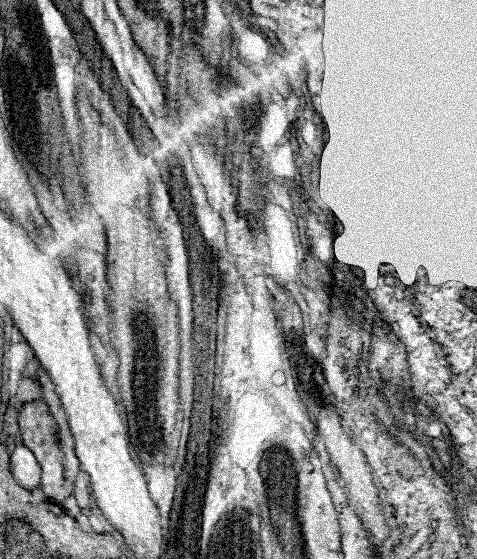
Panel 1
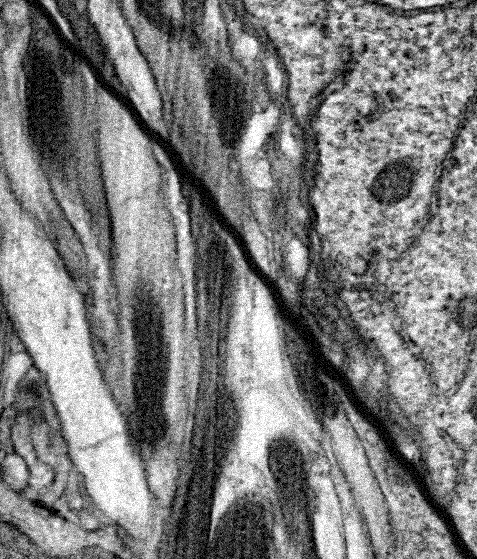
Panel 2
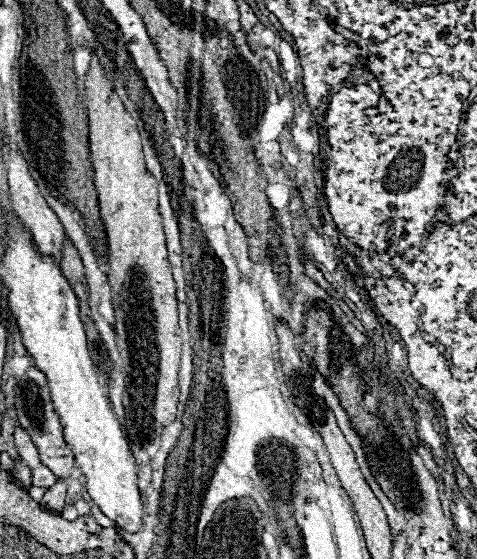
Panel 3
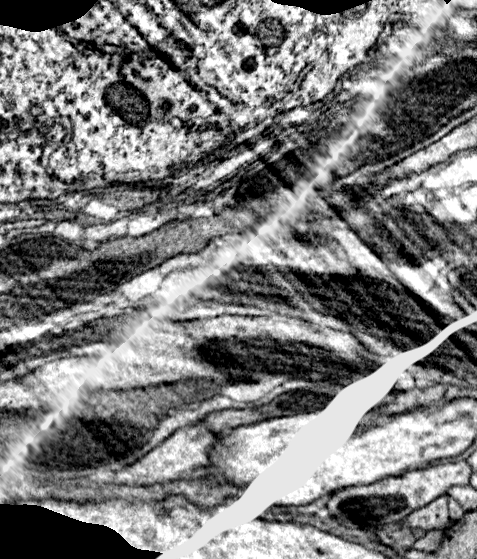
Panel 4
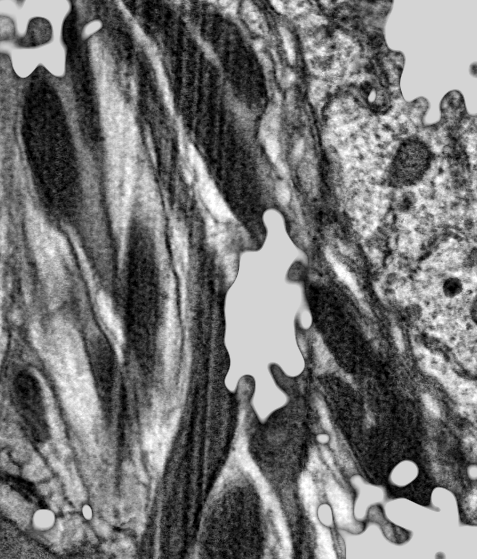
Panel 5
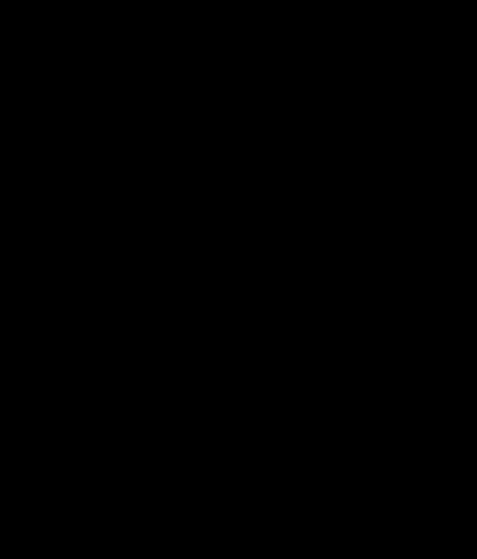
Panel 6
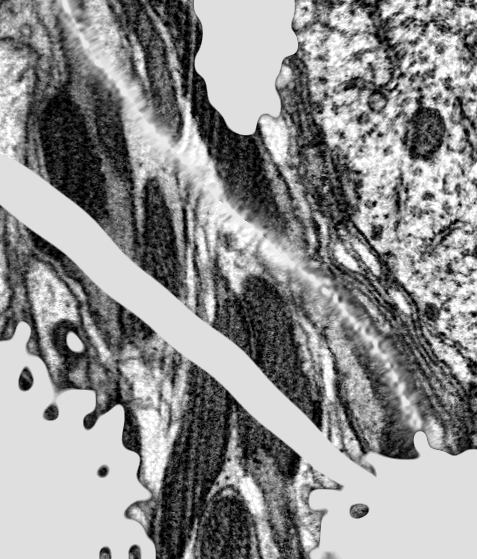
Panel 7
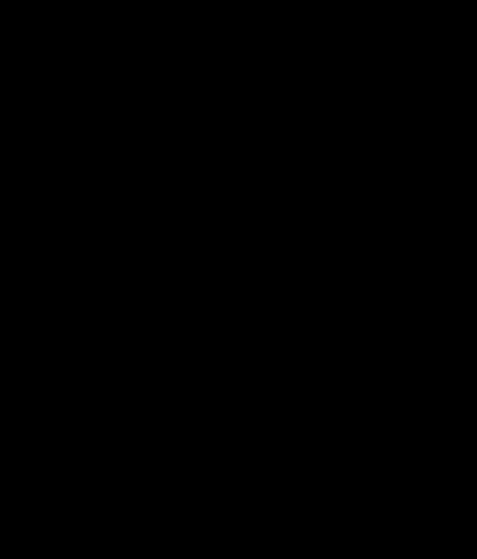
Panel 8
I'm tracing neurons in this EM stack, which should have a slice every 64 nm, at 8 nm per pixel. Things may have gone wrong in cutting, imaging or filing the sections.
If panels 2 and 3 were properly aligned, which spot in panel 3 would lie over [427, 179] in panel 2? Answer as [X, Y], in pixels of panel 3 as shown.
[433, 171]

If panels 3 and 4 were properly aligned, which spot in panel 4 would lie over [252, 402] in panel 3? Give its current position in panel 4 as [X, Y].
[357, 256]

